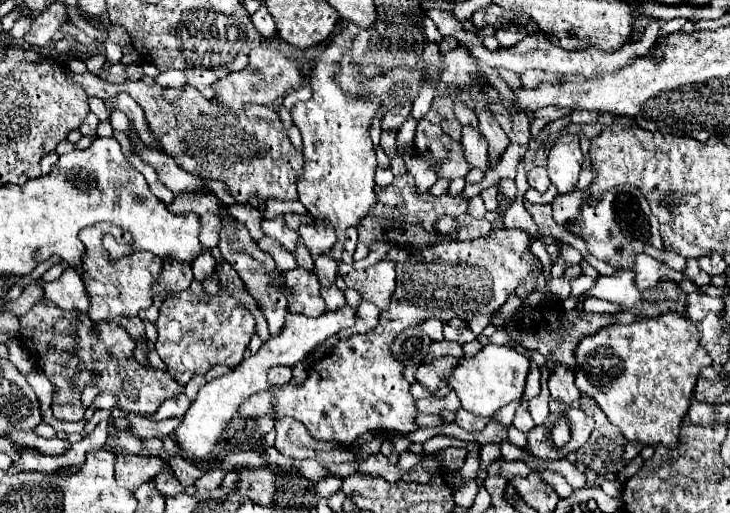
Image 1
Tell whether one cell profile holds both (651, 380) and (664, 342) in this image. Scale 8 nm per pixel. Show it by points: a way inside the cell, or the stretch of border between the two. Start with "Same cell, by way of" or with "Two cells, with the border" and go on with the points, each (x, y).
Same cell, by way of (653, 374), (650, 360)

